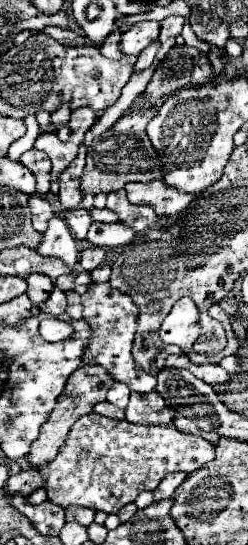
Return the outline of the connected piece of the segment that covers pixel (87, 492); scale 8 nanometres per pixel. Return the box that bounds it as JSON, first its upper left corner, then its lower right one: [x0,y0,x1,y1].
[38,412,214,514]

